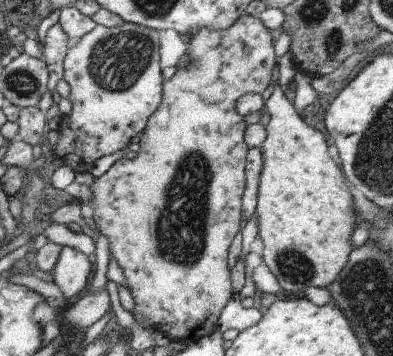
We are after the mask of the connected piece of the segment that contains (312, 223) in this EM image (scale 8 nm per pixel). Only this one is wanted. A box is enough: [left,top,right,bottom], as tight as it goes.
[257,78,354,295]

